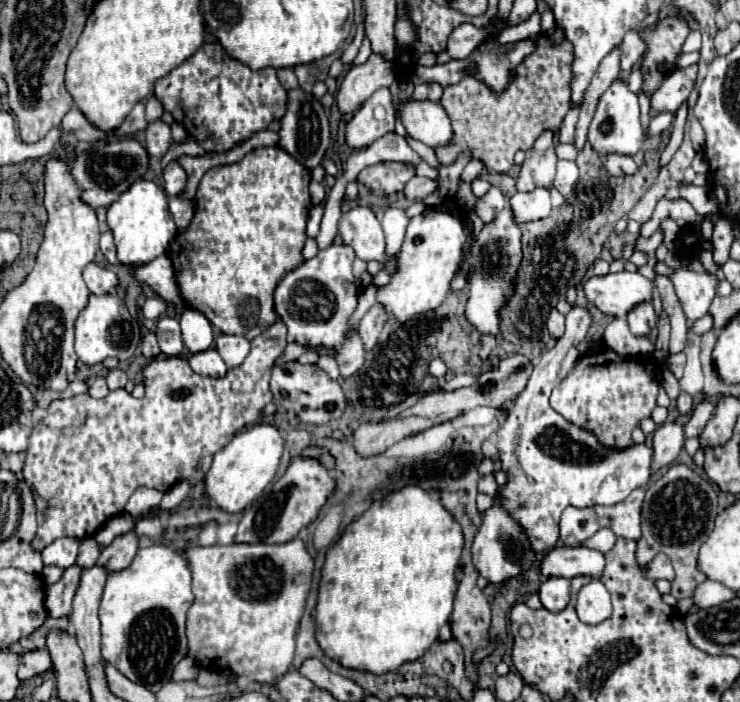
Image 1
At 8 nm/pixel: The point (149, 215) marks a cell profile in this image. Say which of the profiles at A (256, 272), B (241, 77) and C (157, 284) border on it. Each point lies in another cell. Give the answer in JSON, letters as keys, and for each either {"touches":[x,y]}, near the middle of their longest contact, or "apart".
{"A":{"touches":[171,242]},"B":"apart","C":{"touches":[150,261]}}

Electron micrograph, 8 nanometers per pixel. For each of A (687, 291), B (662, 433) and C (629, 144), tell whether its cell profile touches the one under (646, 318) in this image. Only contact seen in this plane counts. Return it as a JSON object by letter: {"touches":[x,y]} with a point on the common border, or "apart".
{"A":"apart","B":"apart","C":"apart"}

